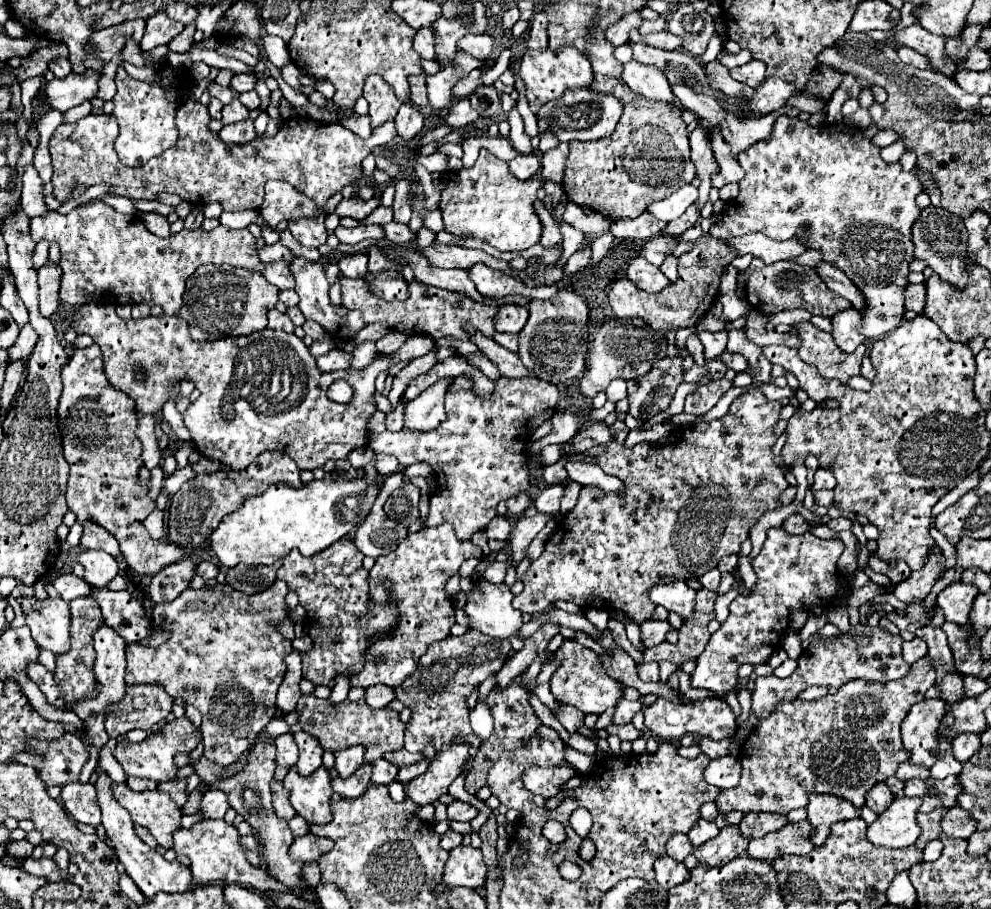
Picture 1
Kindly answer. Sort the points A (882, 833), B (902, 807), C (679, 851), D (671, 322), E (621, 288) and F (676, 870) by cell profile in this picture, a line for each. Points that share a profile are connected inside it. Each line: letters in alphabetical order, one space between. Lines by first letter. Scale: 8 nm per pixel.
A B
C
D E
F

